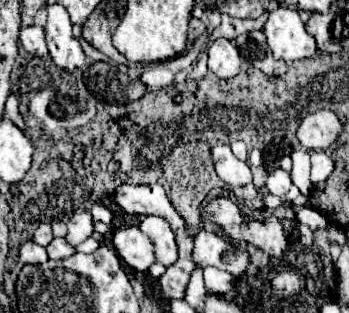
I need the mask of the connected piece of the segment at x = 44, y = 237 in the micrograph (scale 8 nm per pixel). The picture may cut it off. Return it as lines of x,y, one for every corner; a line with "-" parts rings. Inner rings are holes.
42,223
42,225
36,229
32,241
36,241
36,243
42,245
42,247
46,247
46,245
52,241
52,229
50,229
50,223

